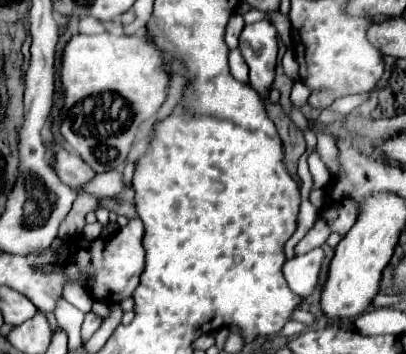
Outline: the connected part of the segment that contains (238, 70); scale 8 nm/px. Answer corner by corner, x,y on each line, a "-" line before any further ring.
234,49
234,51
230,51
230,73
238,79
238,81
242,81
242,83
246,83
248,81
248,65
246,65
246,61
242,59
242,55
240,55
240,49

